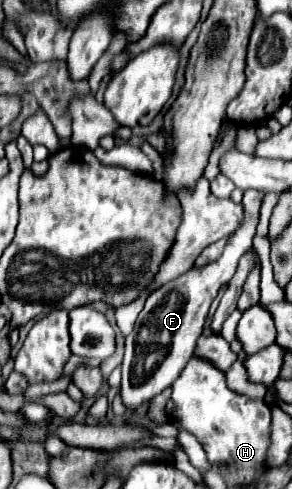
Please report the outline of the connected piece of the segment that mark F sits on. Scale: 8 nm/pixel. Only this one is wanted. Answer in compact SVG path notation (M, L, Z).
M250 189L244 193L242 197L244 219L230 235L224 253L220 255L218 261L202 269L190 269L186 275L180 275L178 279L158 287L148 295L146 305L136 319L134 331L126 337L126 349L122 361L120 391L122 391L122 401L130 411L136 411L142 403L148 403L152 397L156 397L166 387L170 387L178 379L186 363L190 361L194 353L194 343L202 335L202 327L206 323L212 299L218 295L218 289L234 277L240 257L252 249L252 239L256 235L262 199L264 199L262 191Z

